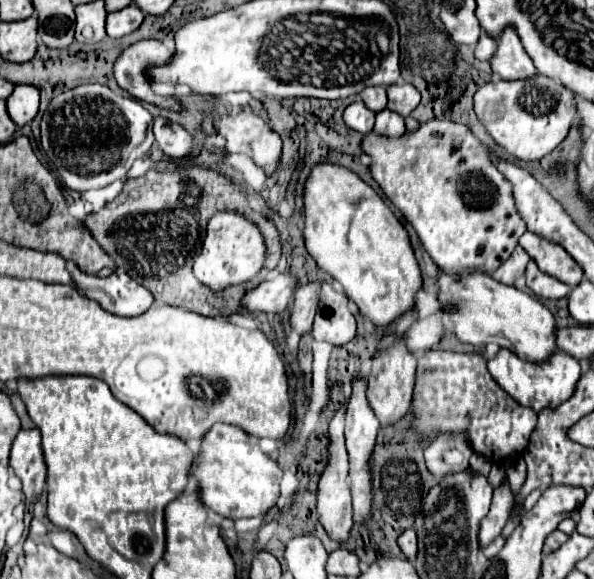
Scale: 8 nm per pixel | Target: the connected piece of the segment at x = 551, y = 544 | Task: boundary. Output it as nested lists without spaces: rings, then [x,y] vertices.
[[[556,529],[556,531],[552,531],[552,533],[546,537],[546,541],[544,541],[544,549],[542,549],[542,551],[548,555],[548,553],[556,551],[556,549],[566,541],[566,539],[568,539],[568,535]]]

